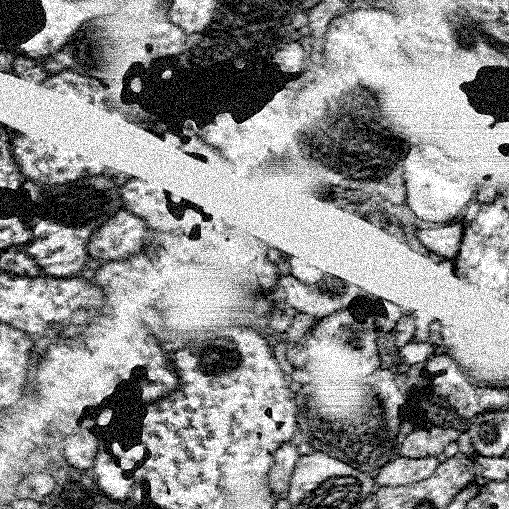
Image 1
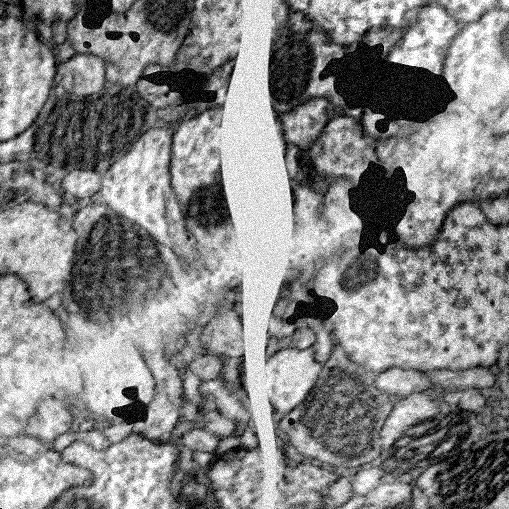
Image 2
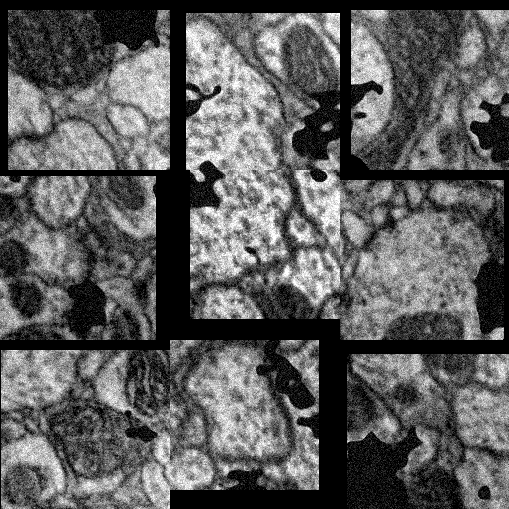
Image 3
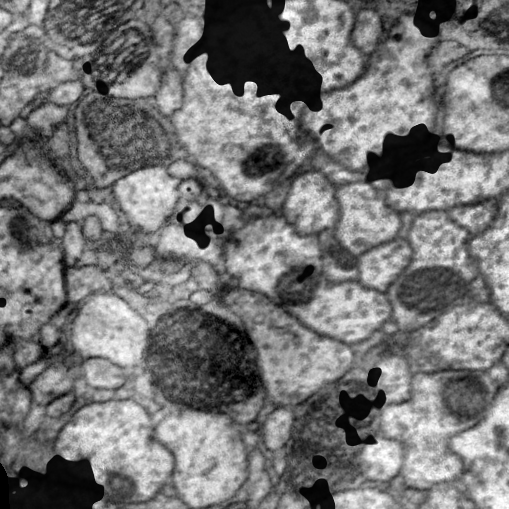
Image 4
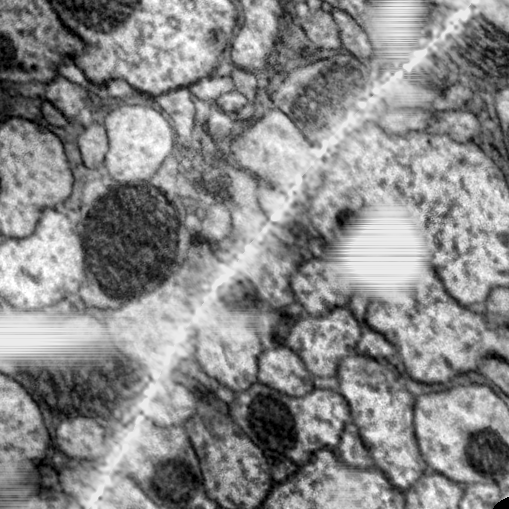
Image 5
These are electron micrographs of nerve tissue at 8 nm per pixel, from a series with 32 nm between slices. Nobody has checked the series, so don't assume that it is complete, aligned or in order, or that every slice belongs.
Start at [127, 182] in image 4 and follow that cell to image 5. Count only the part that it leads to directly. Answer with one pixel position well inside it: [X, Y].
[275, 149]

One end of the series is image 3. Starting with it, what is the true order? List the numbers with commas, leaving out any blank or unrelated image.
3, 1, 5, 4, 2

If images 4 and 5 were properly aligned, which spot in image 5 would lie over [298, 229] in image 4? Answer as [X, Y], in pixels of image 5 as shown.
[298, 280]

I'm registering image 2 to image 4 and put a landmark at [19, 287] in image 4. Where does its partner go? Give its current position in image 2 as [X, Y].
[133, 479]

